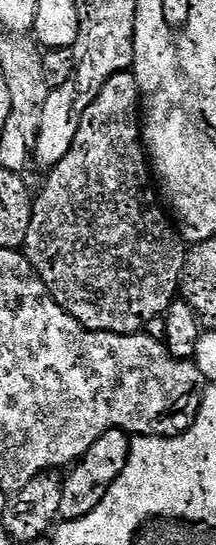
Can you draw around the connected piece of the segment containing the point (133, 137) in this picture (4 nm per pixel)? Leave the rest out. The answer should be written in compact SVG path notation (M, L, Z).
M134 72L114 73L101 87L101 91L97 91L97 99L93 99L93 103L89 103L89 107L85 107L85 111L81 115L77 135L73 139L73 147L69 147L65 159L61 159L61 163L57 163L55 168L46 174L46 177L47 182L43 185L43 194L40 197L38 194L34 198L31 207L29 235L25 235L25 243L22 247L22 252L29 264L34 267L35 274L43 280L52 299L69 316L77 319L77 323L81 323L83 328L91 329L95 333L122 333L124 335L135 335L146 330L149 319L164 316L168 312L166 309L170 307L171 300L174 297L176 300L179 275L183 272L185 245L176 226L169 220L168 214L164 210L164 214L159 210L160 202L157 200L157 193L153 188L153 173L149 168L149 158L141 136L141 94Z

